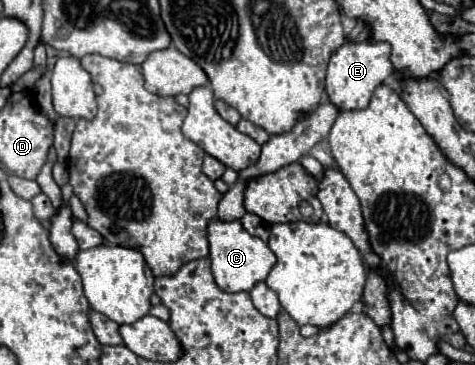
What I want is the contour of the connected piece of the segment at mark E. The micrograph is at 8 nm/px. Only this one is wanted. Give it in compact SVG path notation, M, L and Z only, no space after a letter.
M365 39L361 43L355 41L345 41L329 59L327 65L327 79L325 79L325 89L333 105L337 105L343 111L351 109L365 109L369 105L369 99L375 91L377 85L381 85L391 73L391 45L385 41L371 41Z

